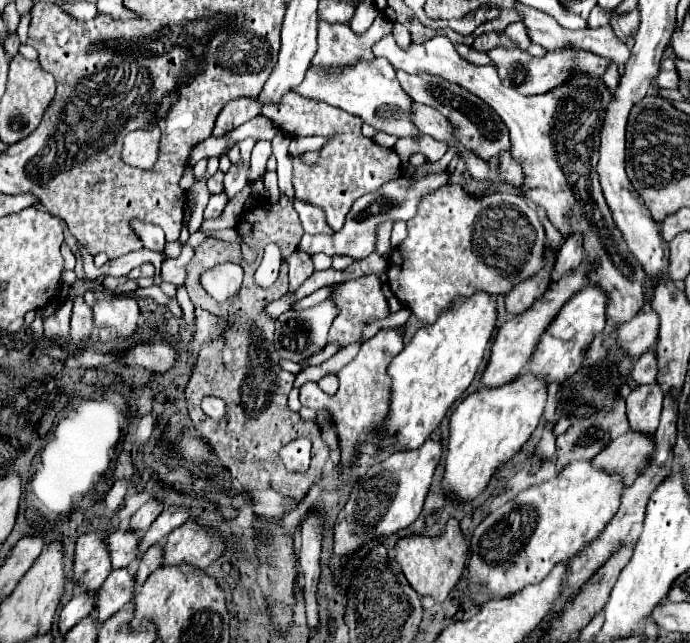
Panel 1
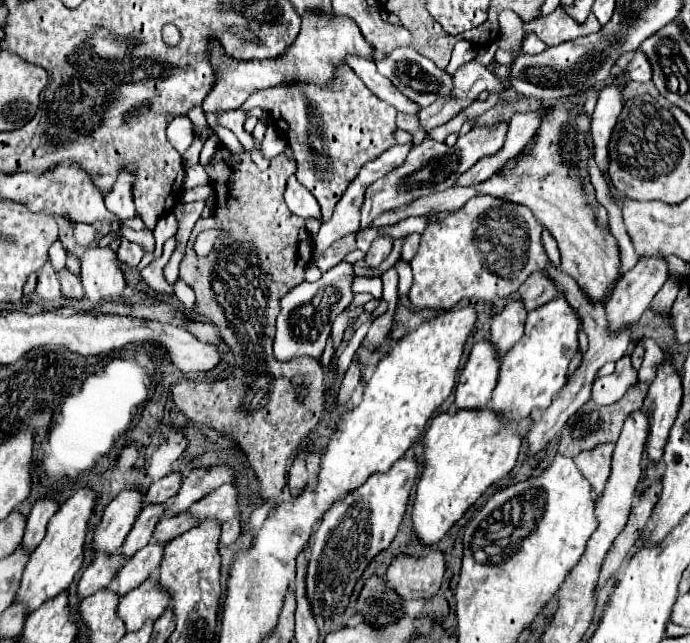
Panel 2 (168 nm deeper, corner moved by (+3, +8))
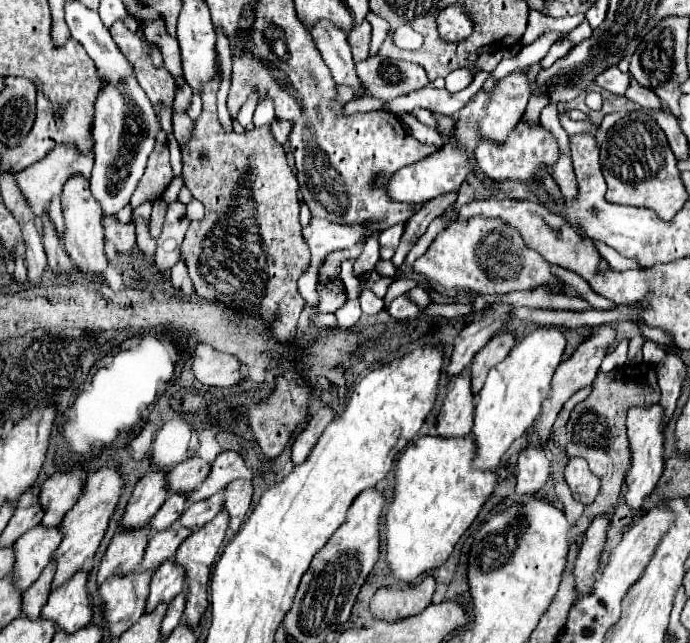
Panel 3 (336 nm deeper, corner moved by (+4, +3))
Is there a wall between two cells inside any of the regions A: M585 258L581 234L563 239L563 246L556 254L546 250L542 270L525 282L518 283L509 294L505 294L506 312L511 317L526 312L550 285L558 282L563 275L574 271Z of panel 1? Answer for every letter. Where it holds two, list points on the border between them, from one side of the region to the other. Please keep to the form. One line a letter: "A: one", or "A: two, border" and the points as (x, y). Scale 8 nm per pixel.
A: two, border (556, 254), (552, 271), (549, 274), (551, 284)

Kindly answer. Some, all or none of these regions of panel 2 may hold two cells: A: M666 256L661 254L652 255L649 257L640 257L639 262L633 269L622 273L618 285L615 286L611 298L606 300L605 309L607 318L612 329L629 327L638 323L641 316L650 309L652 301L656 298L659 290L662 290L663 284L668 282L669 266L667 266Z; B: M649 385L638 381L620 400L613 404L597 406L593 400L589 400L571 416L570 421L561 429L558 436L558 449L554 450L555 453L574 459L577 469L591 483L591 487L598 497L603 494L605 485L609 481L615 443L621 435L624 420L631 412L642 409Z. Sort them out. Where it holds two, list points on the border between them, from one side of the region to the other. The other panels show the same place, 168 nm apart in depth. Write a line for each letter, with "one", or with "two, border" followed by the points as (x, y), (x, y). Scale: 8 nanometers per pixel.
A: one
B: two, border (614, 443), (612, 441), (600, 442), (593, 447), (581, 451), (573, 458)

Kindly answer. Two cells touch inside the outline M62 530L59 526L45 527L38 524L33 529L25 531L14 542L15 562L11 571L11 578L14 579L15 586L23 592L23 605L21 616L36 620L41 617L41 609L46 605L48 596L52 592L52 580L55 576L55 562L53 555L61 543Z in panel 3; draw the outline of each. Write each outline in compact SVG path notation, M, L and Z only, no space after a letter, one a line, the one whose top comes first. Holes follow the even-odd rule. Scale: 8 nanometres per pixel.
M38 524L14 542L15 562L11 578L20 591L26 591L52 562L61 539L63 536L59 526L45 527Z
M51 562L42 570L38 579L23 592L21 616L36 620L41 617L41 609L46 605L52 592L52 580L55 576L55 562Z

